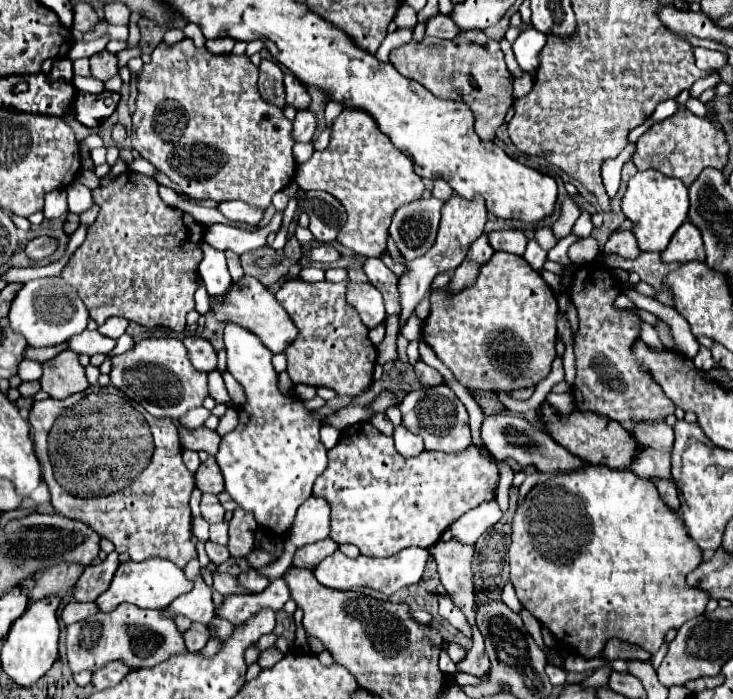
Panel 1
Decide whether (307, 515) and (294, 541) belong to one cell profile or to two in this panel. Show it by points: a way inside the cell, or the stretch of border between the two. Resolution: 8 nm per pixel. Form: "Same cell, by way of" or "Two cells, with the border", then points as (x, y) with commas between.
Same cell, by way of (303, 528)

